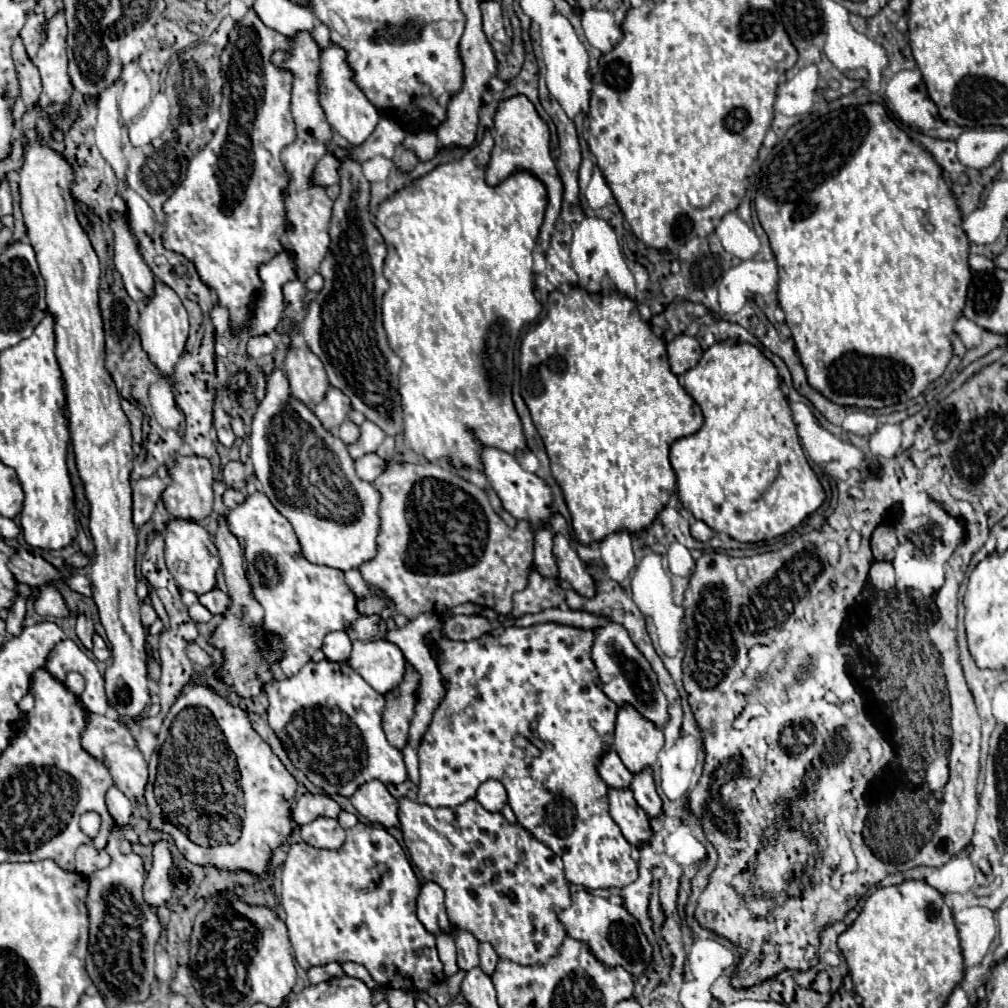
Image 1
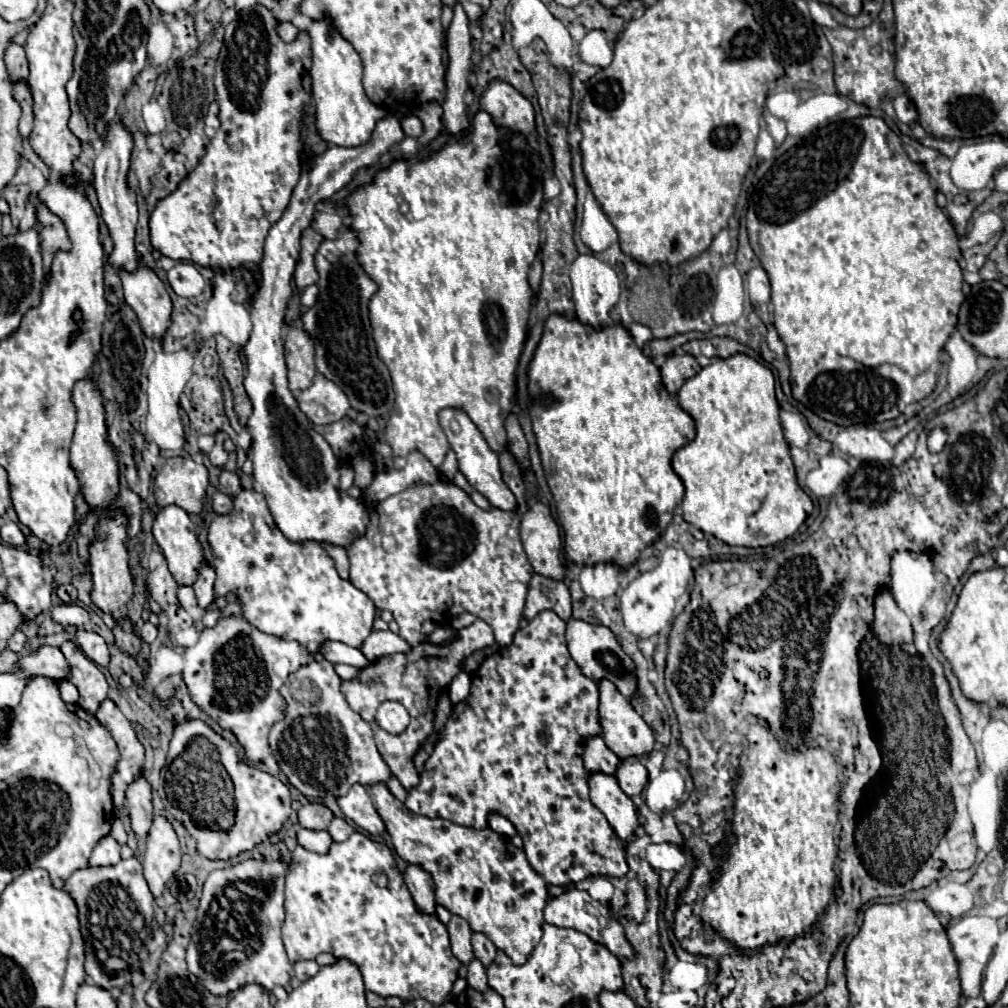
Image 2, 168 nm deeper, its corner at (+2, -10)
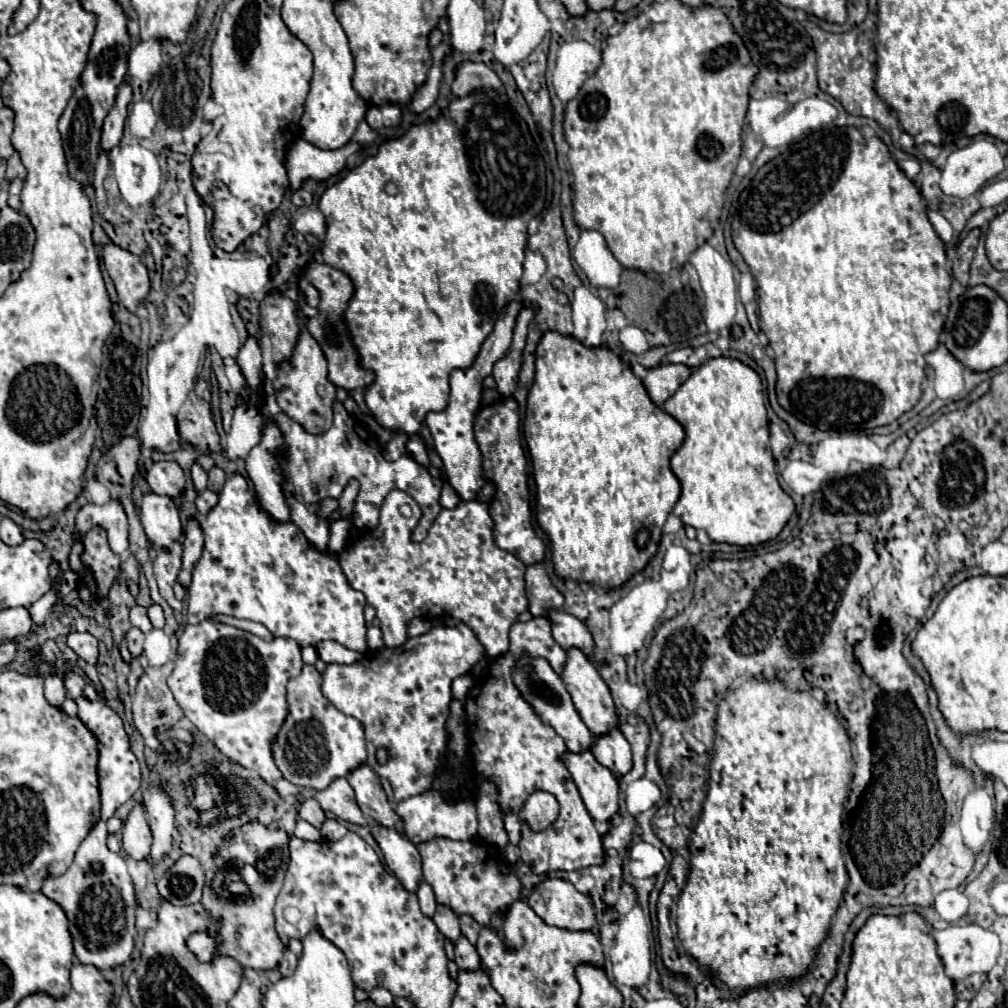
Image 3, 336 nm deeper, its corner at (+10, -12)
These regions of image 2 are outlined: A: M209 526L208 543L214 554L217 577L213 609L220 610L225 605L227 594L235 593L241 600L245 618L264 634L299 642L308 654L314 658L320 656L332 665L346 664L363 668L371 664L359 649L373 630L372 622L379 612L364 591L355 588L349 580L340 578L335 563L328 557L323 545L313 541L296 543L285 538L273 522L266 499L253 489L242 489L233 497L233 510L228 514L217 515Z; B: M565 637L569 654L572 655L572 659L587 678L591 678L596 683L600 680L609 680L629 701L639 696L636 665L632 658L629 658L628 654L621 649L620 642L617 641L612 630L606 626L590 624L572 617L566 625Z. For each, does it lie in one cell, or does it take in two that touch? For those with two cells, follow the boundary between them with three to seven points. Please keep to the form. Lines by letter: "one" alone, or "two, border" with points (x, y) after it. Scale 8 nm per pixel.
A: two, border (358, 649), (343, 641), (327, 640), (319, 648), (318, 655)
B: one

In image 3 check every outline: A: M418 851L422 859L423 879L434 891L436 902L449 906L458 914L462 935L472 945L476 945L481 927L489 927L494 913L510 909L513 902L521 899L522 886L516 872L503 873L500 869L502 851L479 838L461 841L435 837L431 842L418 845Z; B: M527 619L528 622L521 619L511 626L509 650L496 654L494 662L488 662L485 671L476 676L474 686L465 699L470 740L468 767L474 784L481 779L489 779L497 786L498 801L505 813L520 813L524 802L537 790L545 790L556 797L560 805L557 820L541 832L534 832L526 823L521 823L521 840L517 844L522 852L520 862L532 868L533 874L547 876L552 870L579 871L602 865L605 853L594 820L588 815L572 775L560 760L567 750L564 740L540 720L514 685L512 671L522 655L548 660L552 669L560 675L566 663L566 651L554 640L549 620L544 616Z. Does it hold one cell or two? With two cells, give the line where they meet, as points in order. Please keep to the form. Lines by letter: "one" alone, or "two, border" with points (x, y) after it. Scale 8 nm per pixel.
A: two, border (458, 916), (462, 913), (467, 913), (481, 926)
B: one

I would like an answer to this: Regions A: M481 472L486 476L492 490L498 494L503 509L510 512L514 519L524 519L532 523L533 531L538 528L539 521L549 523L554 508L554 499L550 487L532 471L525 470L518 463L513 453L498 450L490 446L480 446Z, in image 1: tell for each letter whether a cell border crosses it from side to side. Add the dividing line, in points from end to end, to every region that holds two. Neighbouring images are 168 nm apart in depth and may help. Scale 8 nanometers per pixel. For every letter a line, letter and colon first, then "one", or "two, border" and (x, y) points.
A: one

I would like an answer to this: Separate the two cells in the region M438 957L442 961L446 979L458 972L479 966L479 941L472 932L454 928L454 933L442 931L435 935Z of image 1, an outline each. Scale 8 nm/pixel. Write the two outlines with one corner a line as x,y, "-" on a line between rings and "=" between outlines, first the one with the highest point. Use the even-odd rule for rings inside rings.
454,928
454,937
458,968
469,971
475,966
479,966
479,941
474,934
465,929
=
442,931
435,935
438,957
442,961
446,979
458,972
457,951
455,946
454,933

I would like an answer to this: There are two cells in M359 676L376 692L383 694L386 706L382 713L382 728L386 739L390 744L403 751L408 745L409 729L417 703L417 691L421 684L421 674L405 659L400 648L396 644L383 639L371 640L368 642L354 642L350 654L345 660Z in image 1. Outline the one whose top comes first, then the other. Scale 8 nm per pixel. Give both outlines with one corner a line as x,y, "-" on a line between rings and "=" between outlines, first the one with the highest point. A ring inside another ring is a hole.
383,639
352,643
345,661
370,687
383,695
400,684
406,665
400,648
=
406,660
404,676
398,686
384,693
386,706
382,713
382,728
390,744
403,751
408,745
409,729
417,703
421,674

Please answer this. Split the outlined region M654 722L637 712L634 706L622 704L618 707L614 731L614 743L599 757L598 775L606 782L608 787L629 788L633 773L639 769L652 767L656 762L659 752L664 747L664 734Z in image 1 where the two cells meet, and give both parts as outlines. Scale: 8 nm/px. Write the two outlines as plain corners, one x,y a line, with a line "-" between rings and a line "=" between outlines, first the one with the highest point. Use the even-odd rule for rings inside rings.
622,704
618,707
618,713
616,714
614,743
612,743
611,749
616,750
630,772
636,773
639,769
652,767
656,762
656,757
658,757
665,743
662,731
661,728
654,725
654,722
642,716
642,713
637,712
634,706
=
607,749
603,756
599,757
598,775
606,782
608,787
629,788
633,773
626,768
616,750

